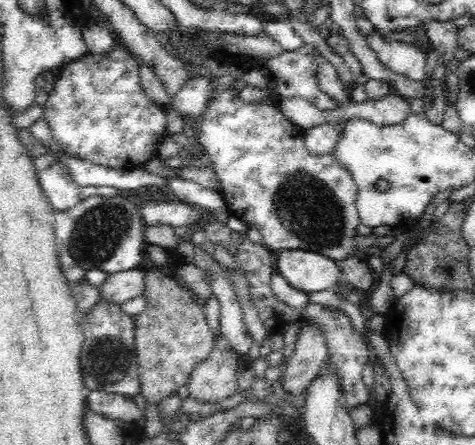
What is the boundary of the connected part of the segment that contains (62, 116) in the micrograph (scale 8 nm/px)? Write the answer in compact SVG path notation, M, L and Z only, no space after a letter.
M121 45L109 57L85 55L67 63L43 107L43 119L49 123L51 137L61 151L113 169L137 167L159 157L157 151L167 131L167 115L163 107L143 93L139 77L141 63Z

